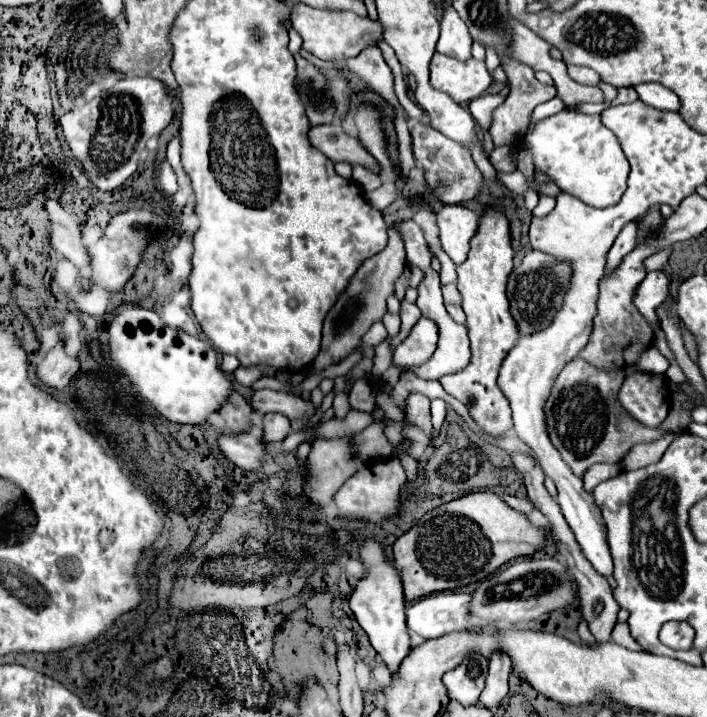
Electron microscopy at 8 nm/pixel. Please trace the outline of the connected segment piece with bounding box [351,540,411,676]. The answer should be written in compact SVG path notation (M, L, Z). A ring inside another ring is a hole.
M367 540L361 546L361 560L367 564L369 574L359 580L355 592L351 594L351 610L361 628L367 632L373 648L379 652L389 672L395 676L399 672L399 664L403 662L403 658L411 652L411 642L405 624L405 598L401 576L393 568L393 564L383 556L381 546L373 540Z

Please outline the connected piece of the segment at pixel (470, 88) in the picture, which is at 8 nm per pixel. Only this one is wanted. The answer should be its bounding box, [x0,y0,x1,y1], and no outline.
[431,52,493,104]

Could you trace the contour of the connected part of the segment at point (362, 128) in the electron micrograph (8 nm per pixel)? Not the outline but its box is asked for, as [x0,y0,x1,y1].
[355,106,393,172]

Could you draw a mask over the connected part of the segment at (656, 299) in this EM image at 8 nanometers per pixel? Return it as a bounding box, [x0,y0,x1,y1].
[633,270,671,324]

